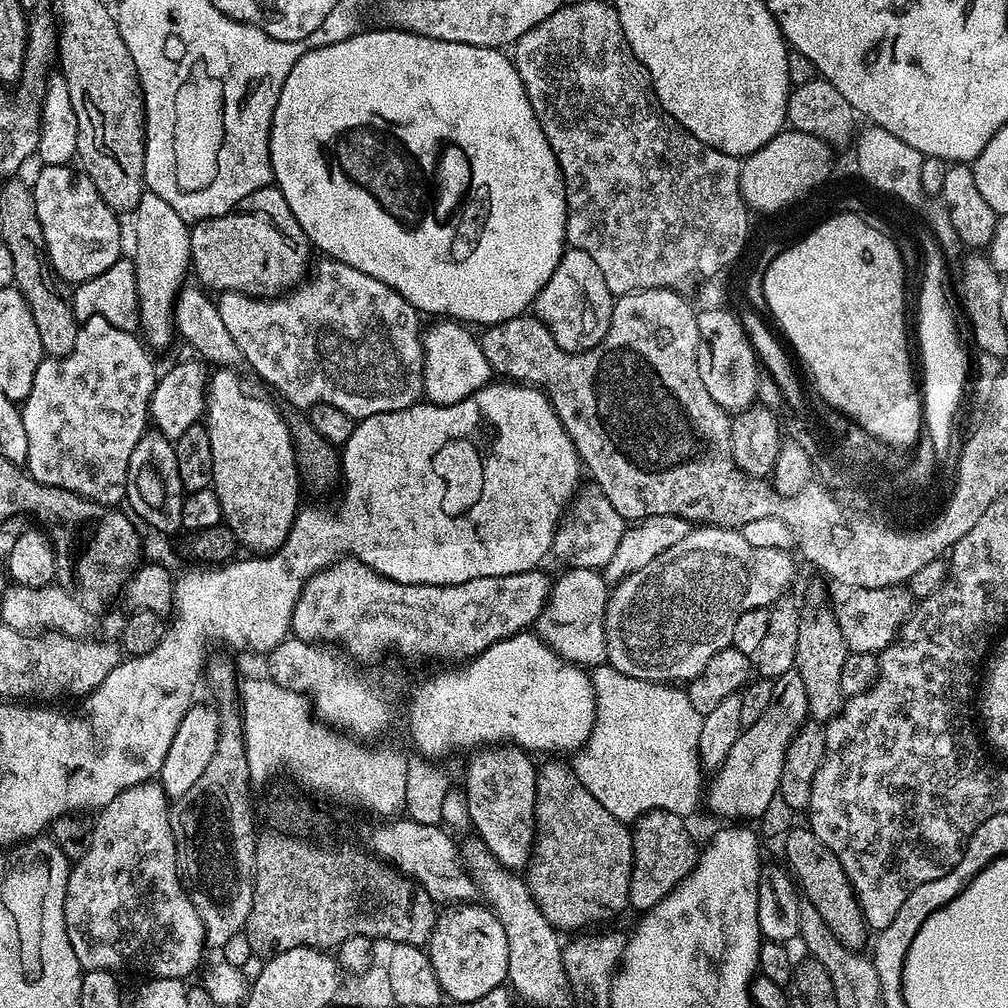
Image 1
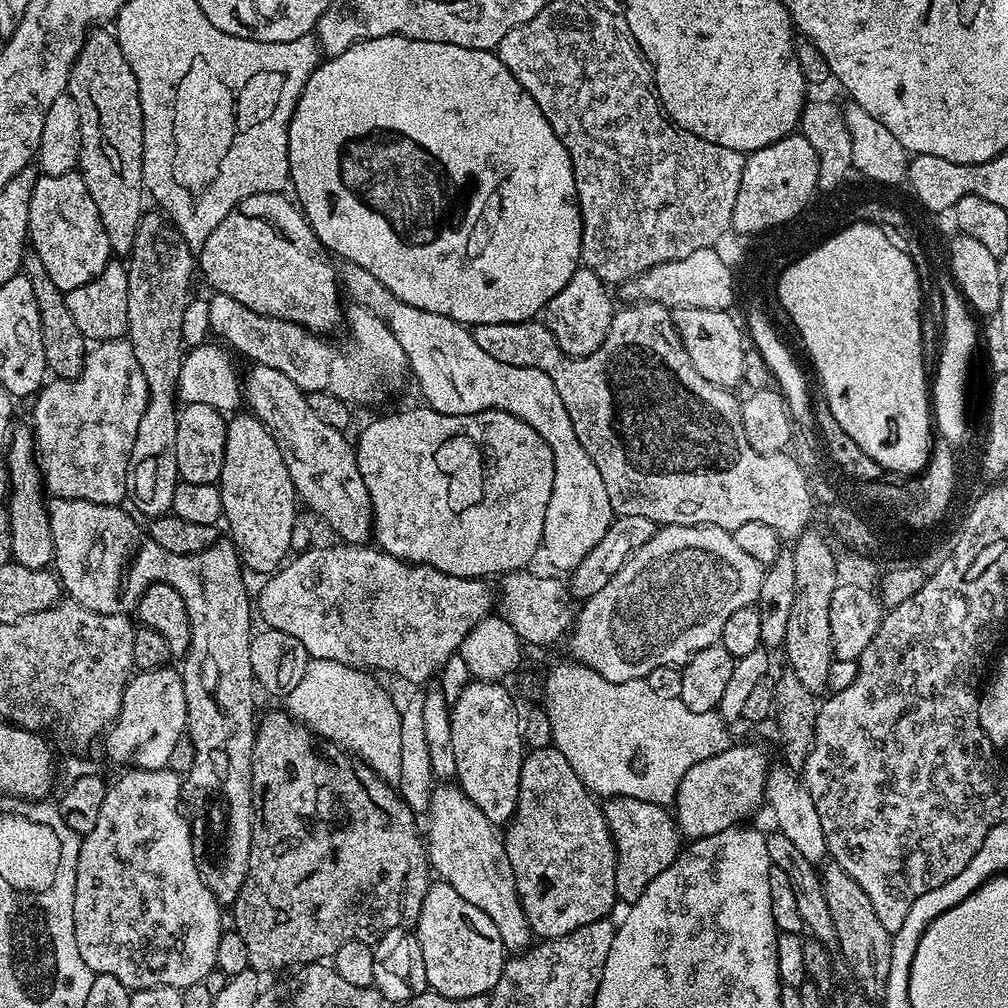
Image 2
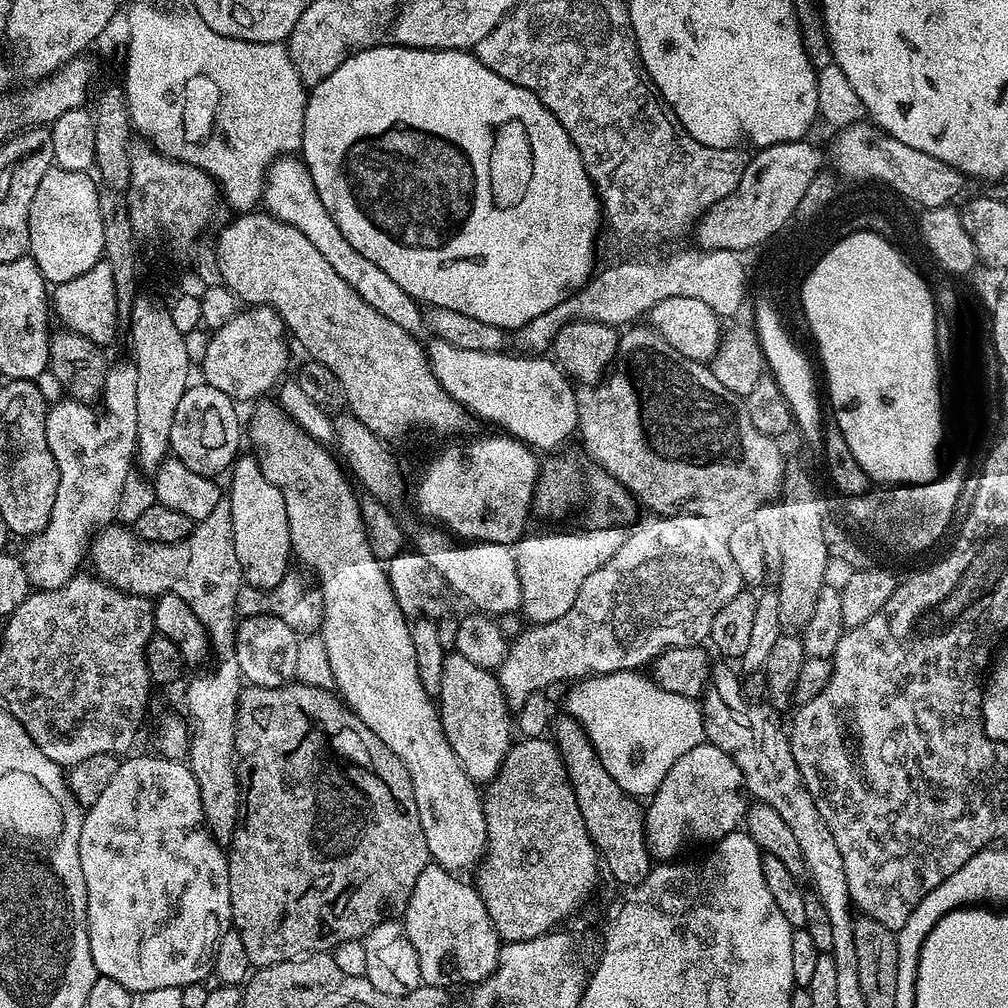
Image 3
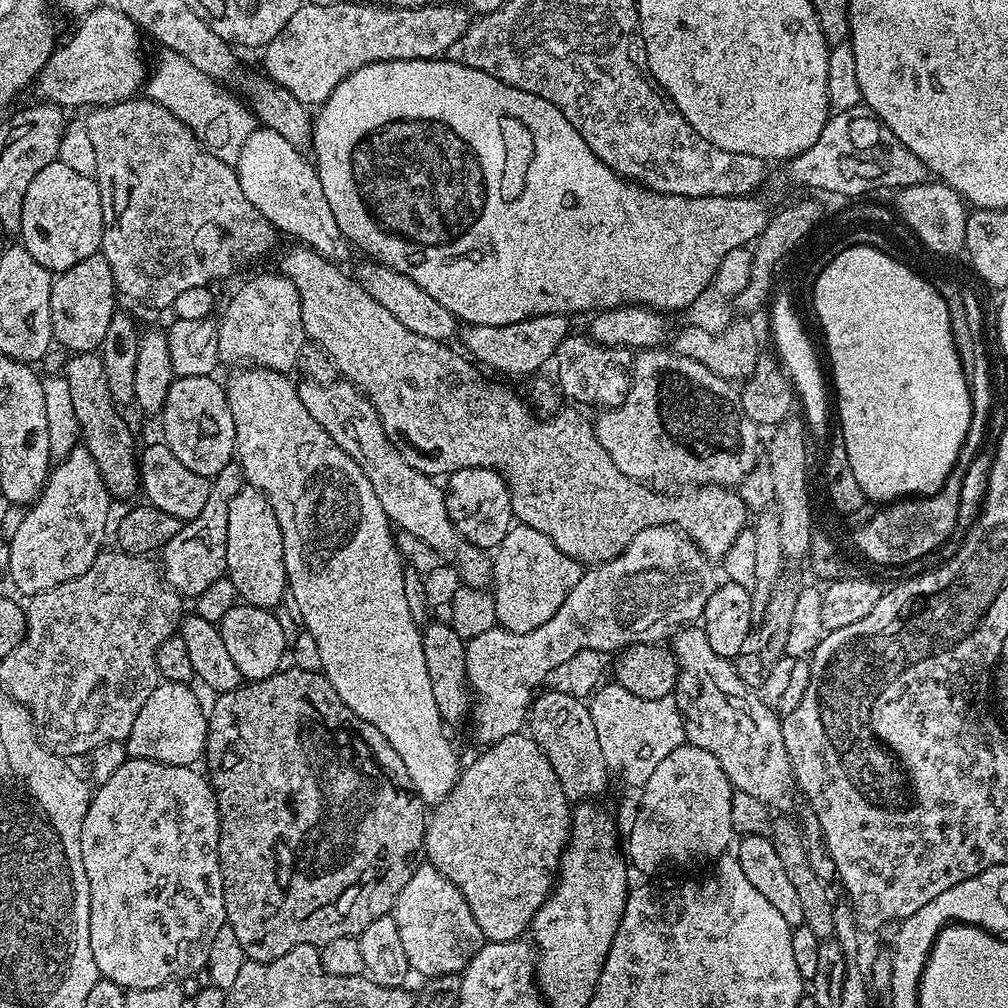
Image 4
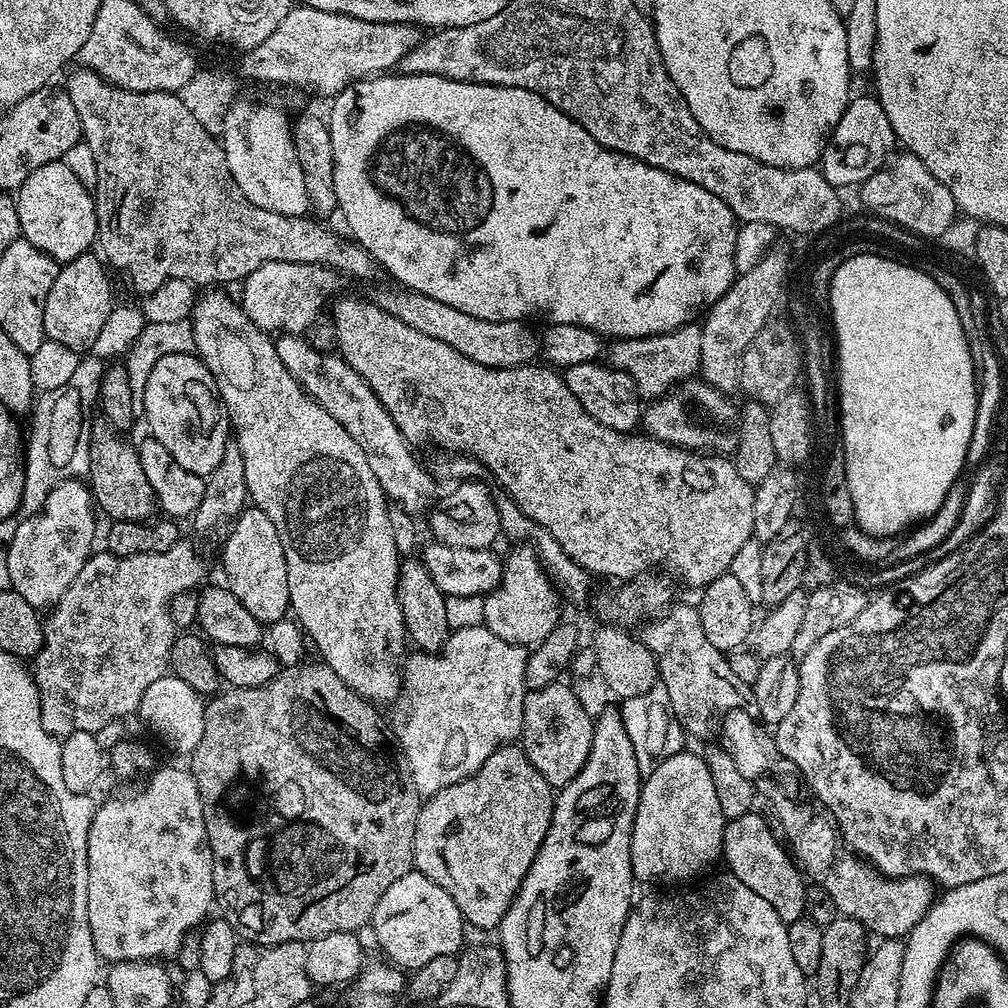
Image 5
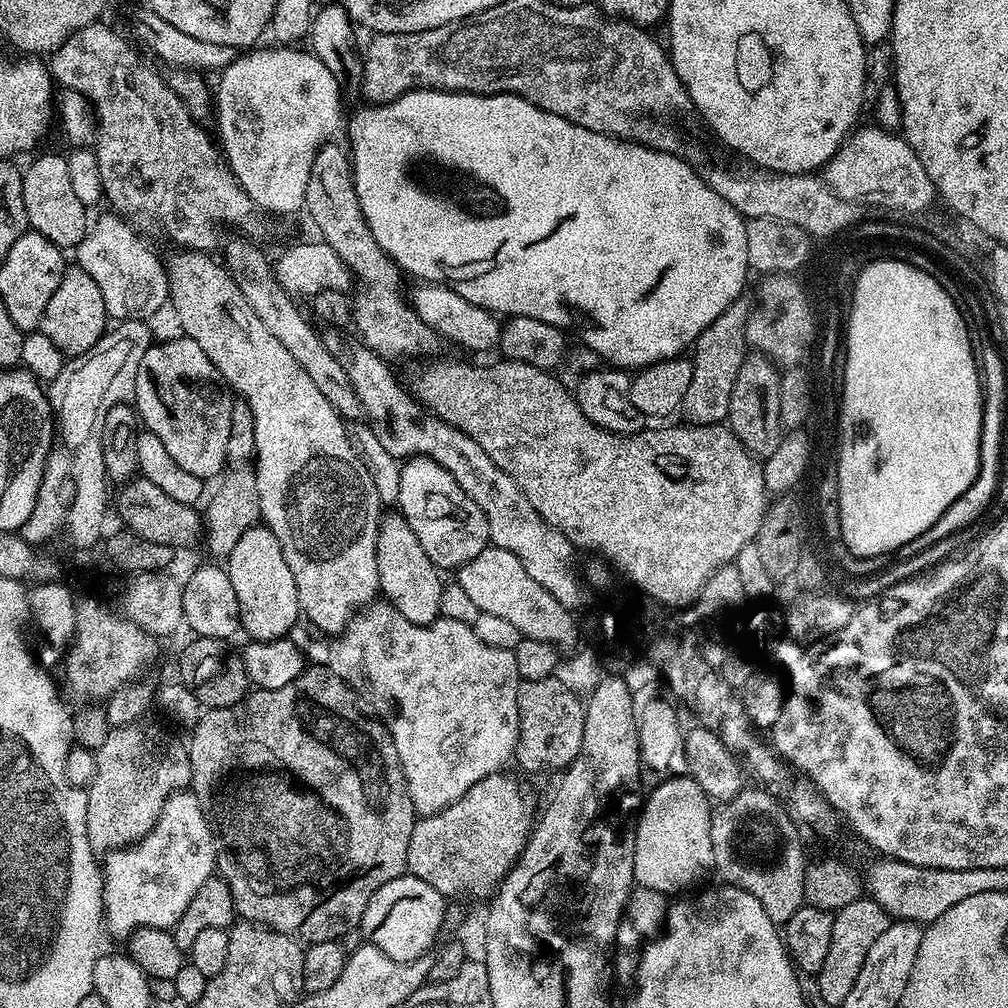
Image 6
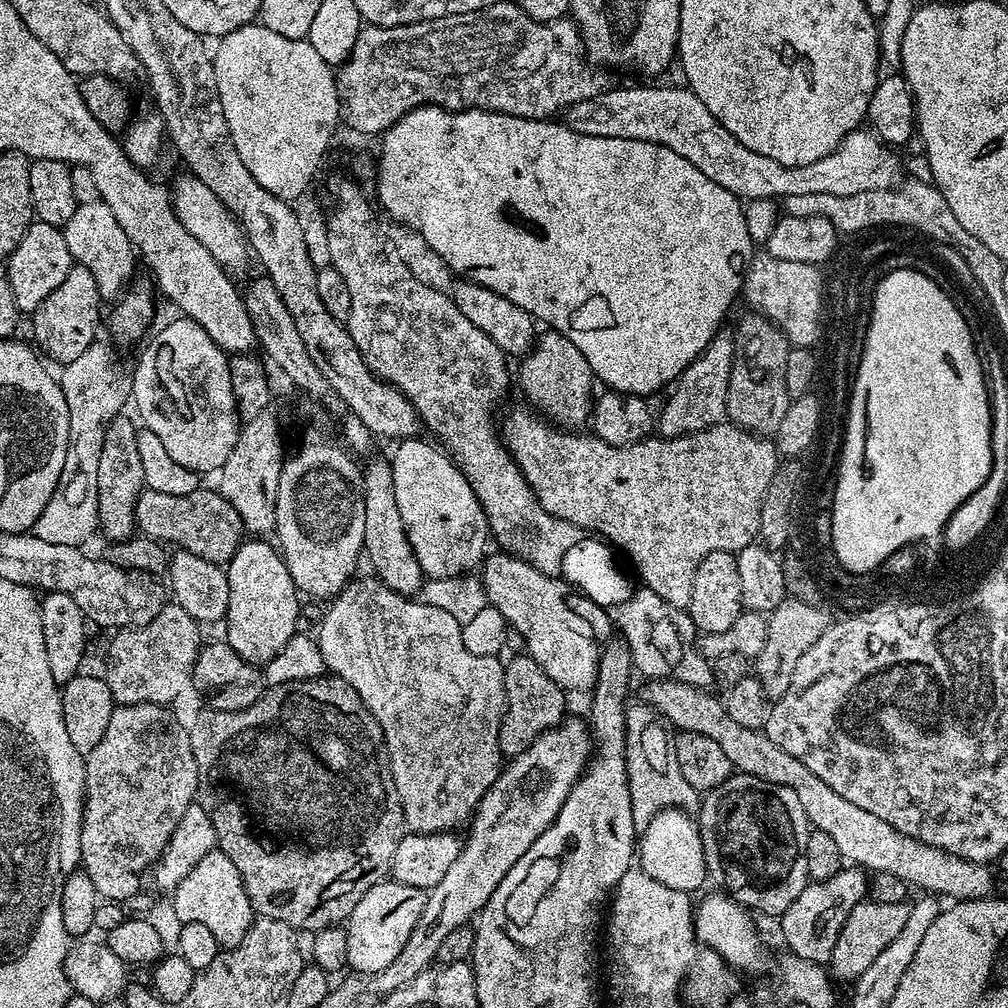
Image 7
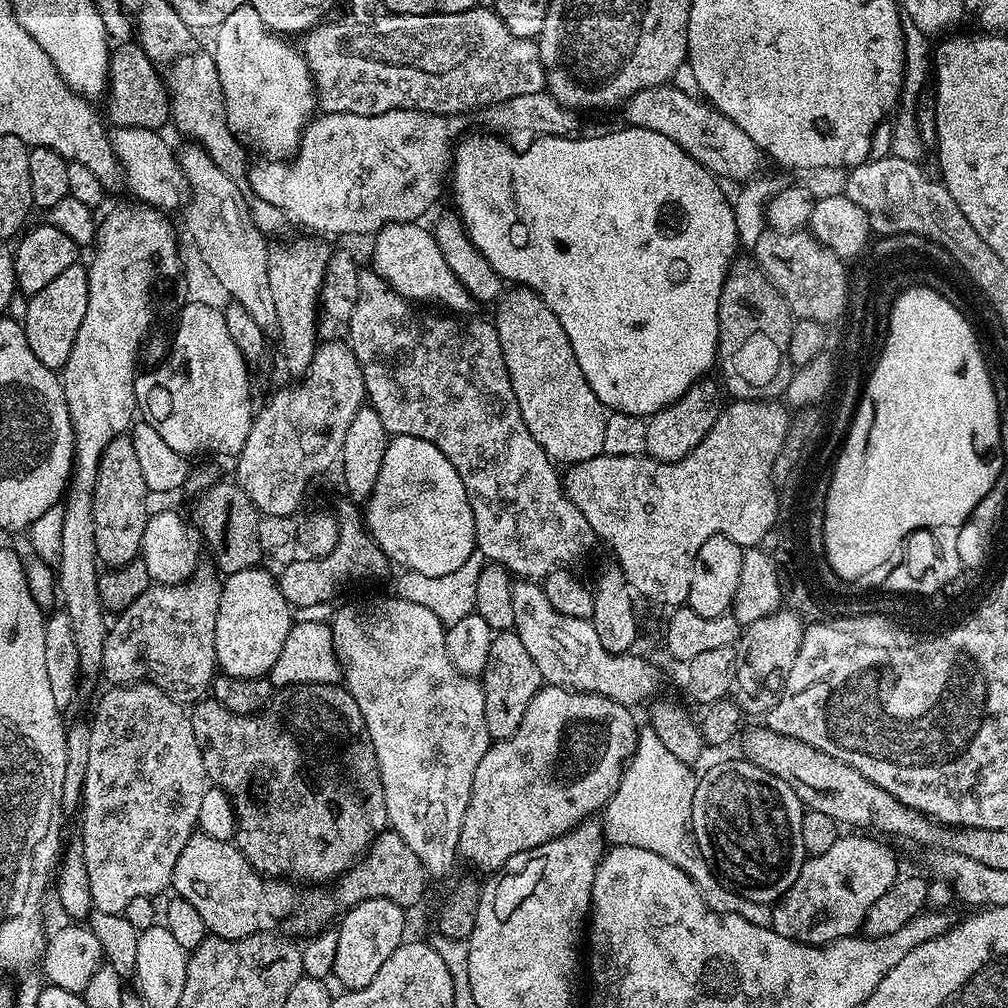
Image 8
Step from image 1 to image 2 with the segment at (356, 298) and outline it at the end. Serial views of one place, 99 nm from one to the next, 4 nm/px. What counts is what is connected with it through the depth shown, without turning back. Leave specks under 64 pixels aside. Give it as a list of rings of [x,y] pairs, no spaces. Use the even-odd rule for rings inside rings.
[[[221,292],[211,298],[208,324],[214,335],[221,336],[216,338],[223,341],[233,353],[241,352],[252,364],[282,370],[282,374],[286,374],[286,378],[290,378],[290,382],[294,382],[294,386],[306,394],[326,392],[346,401],[349,406],[376,404],[403,384],[404,375],[409,375],[408,359],[406,354],[402,354],[402,346],[398,346],[398,338],[394,338],[390,326],[386,326],[382,318],[370,314],[370,310],[361,304],[352,304],[347,309],[348,341],[344,348],[339,348],[328,341],[331,339],[309,332],[294,322],[254,314],[254,310],[242,306],[242,302],[234,302],[234,298]]]

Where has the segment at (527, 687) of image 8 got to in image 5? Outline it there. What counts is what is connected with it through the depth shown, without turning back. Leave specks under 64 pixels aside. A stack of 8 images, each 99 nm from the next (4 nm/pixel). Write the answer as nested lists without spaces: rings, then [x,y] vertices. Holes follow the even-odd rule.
[[[564,682],[534,689],[525,695],[522,747],[534,770],[546,778],[553,790],[565,788],[582,766],[586,766],[586,758],[590,758],[593,723],[594,716],[583,708],[577,689],[567,688]]]

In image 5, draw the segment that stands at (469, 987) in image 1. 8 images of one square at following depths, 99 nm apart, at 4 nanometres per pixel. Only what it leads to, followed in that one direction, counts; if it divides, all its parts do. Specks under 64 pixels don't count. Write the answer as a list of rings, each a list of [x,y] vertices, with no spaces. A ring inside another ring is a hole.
[[[415,870],[398,878],[398,882],[382,894],[378,906],[374,906],[370,927],[375,941],[380,942],[389,956],[385,957],[401,970],[417,970],[442,955],[456,956],[466,944],[466,921],[458,906],[454,906],[454,898],[450,898],[442,886]]]

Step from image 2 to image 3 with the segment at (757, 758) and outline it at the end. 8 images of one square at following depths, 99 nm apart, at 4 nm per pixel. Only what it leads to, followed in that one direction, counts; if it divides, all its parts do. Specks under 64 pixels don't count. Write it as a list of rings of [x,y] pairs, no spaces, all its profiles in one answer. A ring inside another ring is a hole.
[[[707,742],[694,746],[694,750],[686,750],[670,766],[670,774],[666,774],[662,786],[647,801],[644,829],[648,852],[653,861],[672,862],[679,857],[676,856],[679,852],[695,844],[711,846],[743,825],[749,803],[742,770],[738,770],[734,758]]]

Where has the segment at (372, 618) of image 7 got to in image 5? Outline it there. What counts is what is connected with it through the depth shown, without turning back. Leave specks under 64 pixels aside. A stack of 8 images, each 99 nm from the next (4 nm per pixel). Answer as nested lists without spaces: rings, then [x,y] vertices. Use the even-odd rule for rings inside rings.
[[[481,623],[468,629],[449,631],[447,642],[438,652],[416,650],[413,653],[402,664],[402,687],[394,704],[394,736],[412,787],[421,797],[427,798],[474,775],[494,750],[513,743],[523,733],[524,697],[528,692],[526,664],[530,652],[522,645],[502,641]]]

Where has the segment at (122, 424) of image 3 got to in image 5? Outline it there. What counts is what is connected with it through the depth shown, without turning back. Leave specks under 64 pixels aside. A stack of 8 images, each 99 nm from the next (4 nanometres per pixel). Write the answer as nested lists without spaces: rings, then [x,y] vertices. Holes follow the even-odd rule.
[[[80,478],[62,481],[50,492],[39,513],[27,515],[21,519],[7,545],[7,574],[11,589],[26,598],[34,608],[51,609],[60,600],[62,594],[70,588],[71,582],[74,582],[82,566],[92,555],[90,545],[95,536],[97,519],[91,487]]]

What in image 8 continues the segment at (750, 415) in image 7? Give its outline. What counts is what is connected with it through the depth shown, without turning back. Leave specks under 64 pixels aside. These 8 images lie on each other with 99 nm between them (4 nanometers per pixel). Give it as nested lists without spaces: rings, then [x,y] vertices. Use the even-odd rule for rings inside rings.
[[[752,258],[736,260],[733,264],[731,261],[724,277],[724,289],[720,291],[716,335],[718,372],[720,368],[724,375],[722,384],[729,397],[738,400],[776,400],[785,395],[785,385],[794,373],[794,365],[788,357],[793,323],[794,317],[786,298],[772,285],[756,261]]]

